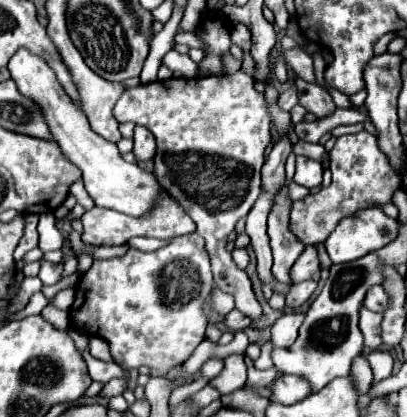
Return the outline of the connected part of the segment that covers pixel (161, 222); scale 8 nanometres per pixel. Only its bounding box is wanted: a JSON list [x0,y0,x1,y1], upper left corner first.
[82,195,196,245]

